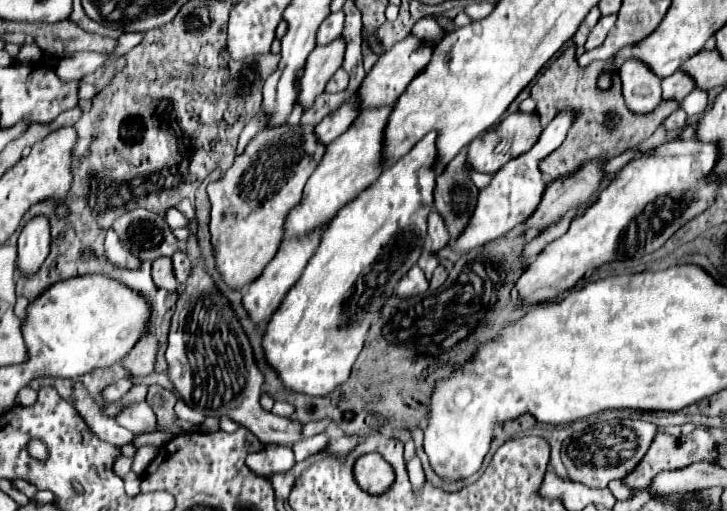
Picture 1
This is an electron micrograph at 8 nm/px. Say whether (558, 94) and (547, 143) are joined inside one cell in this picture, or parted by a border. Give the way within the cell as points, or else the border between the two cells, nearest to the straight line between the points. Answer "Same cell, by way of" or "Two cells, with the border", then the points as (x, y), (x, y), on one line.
Two cells, with the border (544, 129), (562, 109), (566, 107), (578, 109), (578, 114), (561, 147), (540, 163), (541, 172), (548, 181)

